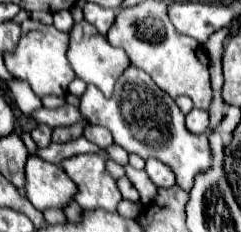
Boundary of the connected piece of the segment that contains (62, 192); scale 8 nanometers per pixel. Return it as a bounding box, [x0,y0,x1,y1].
[25,155,77,211]

